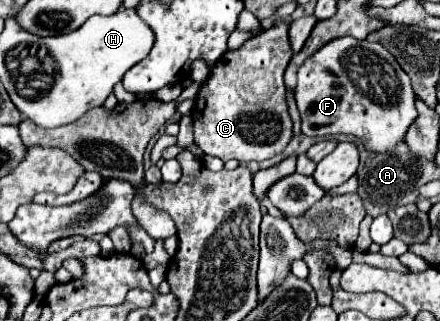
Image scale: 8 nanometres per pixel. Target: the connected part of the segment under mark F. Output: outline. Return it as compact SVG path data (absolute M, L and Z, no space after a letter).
M352 36L336 38L312 54L298 70L296 104L302 118L302 132L306 136L334 136L334 134L354 134L372 152L390 152L400 140L408 126L416 120L414 90L410 86L408 74L400 68L396 58L378 42L356 40Z

